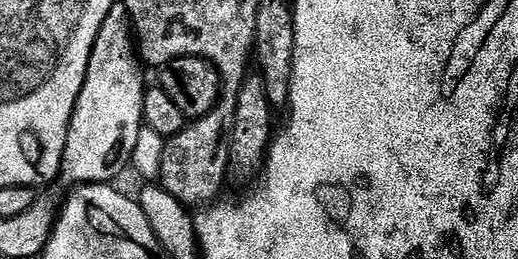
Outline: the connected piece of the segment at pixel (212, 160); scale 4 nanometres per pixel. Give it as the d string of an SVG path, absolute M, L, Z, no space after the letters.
M198 119L165 140L159 184L186 206L205 206L216 201L220 197L217 195L221 192L225 172L227 176L227 128L213 119Z

